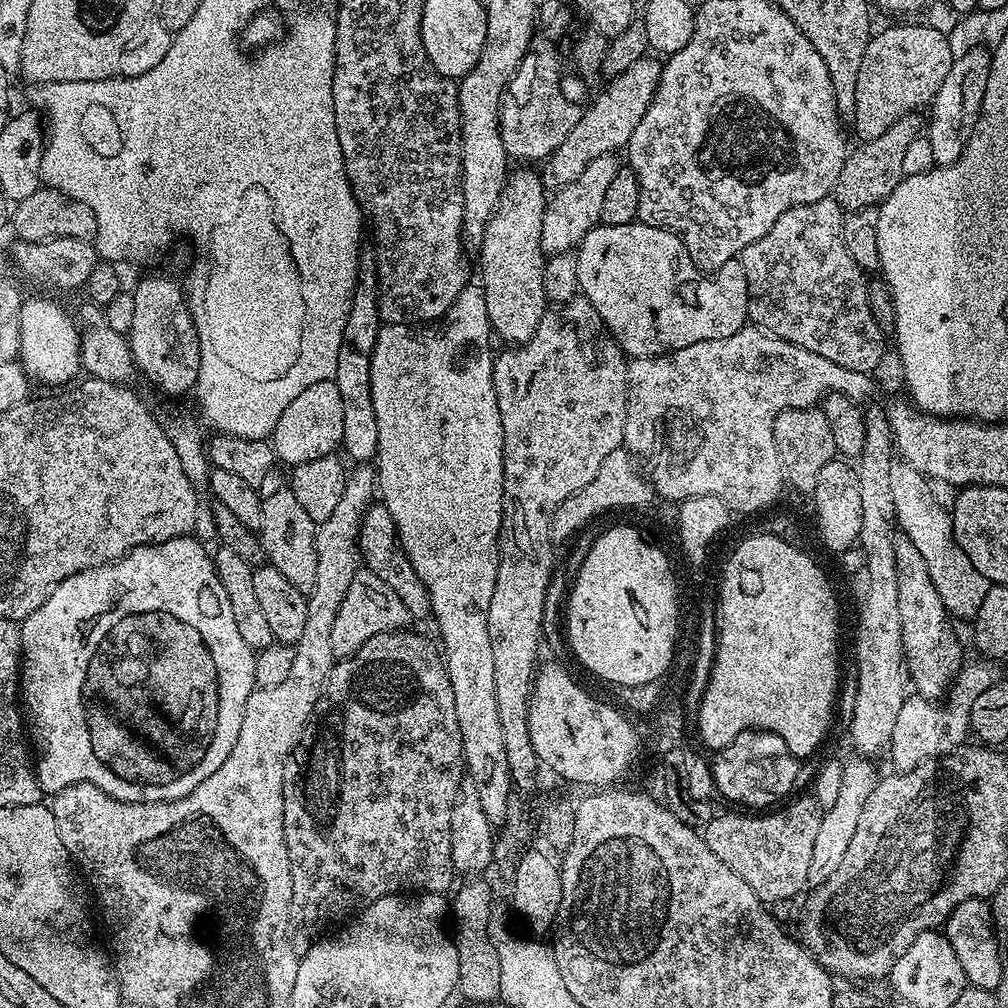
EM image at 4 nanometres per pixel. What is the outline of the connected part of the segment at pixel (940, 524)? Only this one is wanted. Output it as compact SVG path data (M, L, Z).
M899 458L893 459L890 466L890 494L894 494L895 523L899 531L918 546L918 554L926 558L926 566L930 570L930 578L948 607L953 617L968 616L975 618L978 606L982 606L982 598L986 598L986 590L990 581L978 570L974 570L974 562L970 562L967 554L956 545L956 537L952 534L952 518L947 507L944 508L928 493L930 481L914 466Z

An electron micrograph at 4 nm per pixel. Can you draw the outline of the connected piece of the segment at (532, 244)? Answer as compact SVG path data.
M520 166L509 171L508 181L504 184L502 194L498 198L498 206L486 226L486 234L478 249L480 255L479 283L486 294L486 314L492 323L493 333L499 335L508 346L519 346L536 333L540 319L546 311L544 287L542 286L542 270L546 254L542 250L542 214L548 204L548 196L539 171L531 172L531 167Z

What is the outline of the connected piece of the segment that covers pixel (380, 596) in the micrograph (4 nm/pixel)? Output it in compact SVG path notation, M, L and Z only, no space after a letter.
M361 570L350 582L350 591L338 610L338 618L334 618L334 630L330 630L330 646L332 655L336 658L353 656L360 647L370 638L374 638L383 632L394 632L405 627L410 617L406 606L398 599L398 594L378 578L378 574L367 570Z

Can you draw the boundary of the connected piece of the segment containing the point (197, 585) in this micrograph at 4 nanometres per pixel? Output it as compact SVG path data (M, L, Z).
M187 535L167 540L161 544L144 544L140 548L132 549L131 552L126 553L120 559L113 560L111 564L103 564L97 568L82 570L78 574L67 576L62 582L58 582L58 586L54 586L54 590L46 598L46 602L42 602L42 606L38 606L38 610L34 610L34 614L30 614L20 624L22 663L20 666L18 692L22 697L22 712L26 717L27 727L31 731L33 728L36 731L37 738L40 739L36 744L37 749L35 748L38 753L38 759L35 761L34 771L40 783L41 793L55 794L66 790L66 786L71 784L93 784L98 786L98 790L102 790L110 798L121 800L122 802L130 802L131 804L169 804L172 800L186 798L186 794L190 794L194 790L194 786L198 786L198 782L206 782L206 778L210 778L210 774L214 774L214 770L218 770L218 766L222 766L222 762L226 762L230 750L234 750L234 742L238 742L238 730L242 730L242 714L246 706L246 698L250 698L250 694L256 688L256 679L254 678L256 652L250 646L246 646L246 641L238 634L238 625L234 622L234 613L230 610L230 598L226 598L226 589L222 587L222 582L218 578L213 557L198 541L192 539L191 535Z

